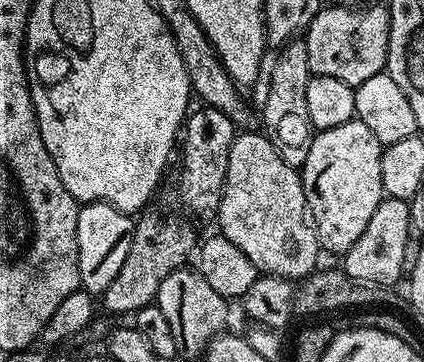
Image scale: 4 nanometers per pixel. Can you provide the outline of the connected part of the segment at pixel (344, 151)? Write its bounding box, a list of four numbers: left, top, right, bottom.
[301,119,384,250]

